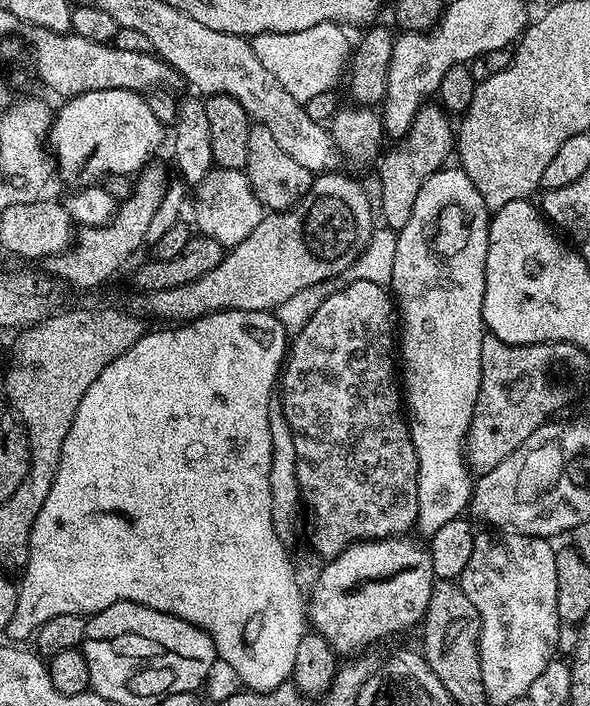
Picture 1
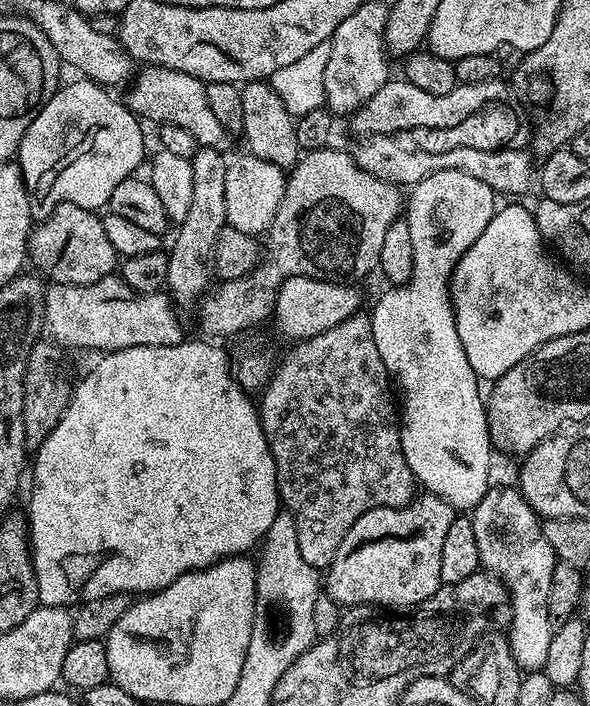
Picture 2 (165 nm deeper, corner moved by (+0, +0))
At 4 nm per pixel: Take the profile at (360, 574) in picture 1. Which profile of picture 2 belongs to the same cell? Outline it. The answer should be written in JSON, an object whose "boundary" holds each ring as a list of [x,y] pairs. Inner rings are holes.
{"boundary":[[[431,494],[417,495],[401,508],[375,508],[362,514],[362,518],[350,526],[346,538],[342,538],[338,554],[326,569],[326,595],[341,606],[371,604],[385,610],[408,610],[411,604],[420,606],[423,600],[431,601],[441,587],[442,545],[453,518],[454,509]]]}

